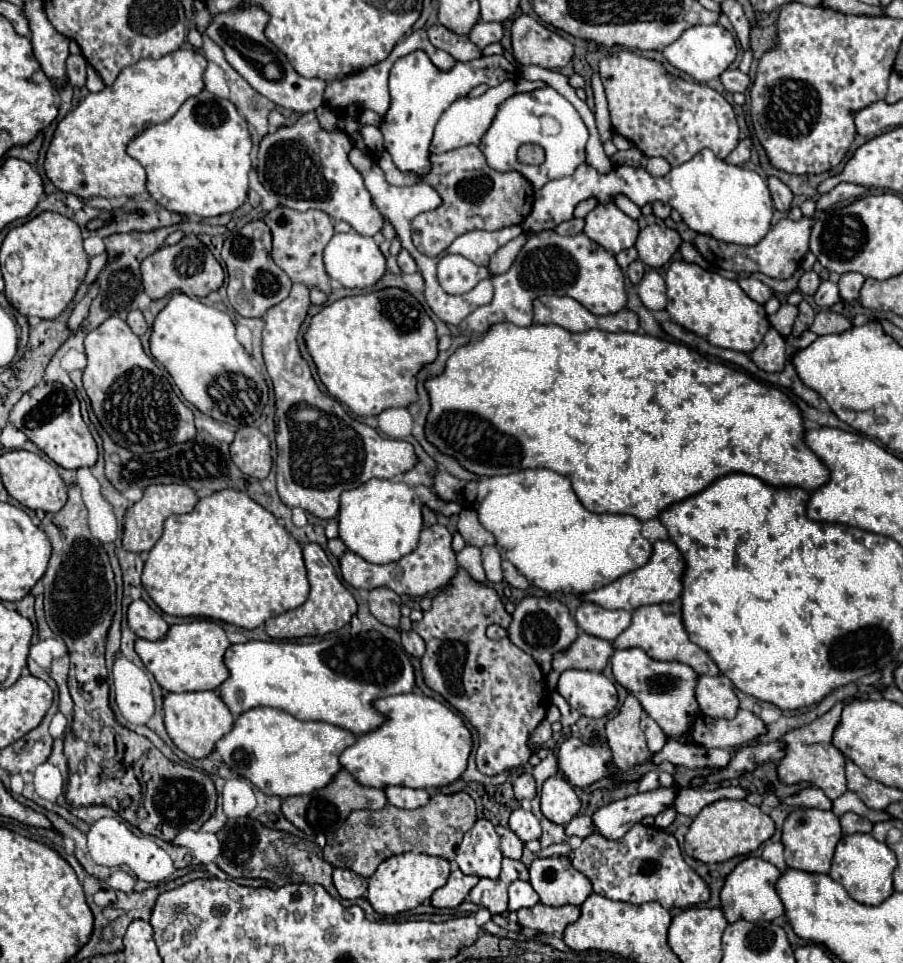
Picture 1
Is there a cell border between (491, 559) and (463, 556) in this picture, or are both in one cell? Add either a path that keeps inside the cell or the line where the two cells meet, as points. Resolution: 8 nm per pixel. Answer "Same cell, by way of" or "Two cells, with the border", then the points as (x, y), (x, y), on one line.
Two cells, with the border (481, 549), (483, 568), (485, 569), (488, 583)

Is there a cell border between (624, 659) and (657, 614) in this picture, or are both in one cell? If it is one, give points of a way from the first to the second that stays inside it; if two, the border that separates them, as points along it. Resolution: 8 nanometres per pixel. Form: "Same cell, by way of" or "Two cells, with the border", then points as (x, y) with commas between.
Two cells, with the border (614, 650), (642, 648), (655, 660), (682, 662), (687, 664), (687, 666), (691, 666), (700, 675)

